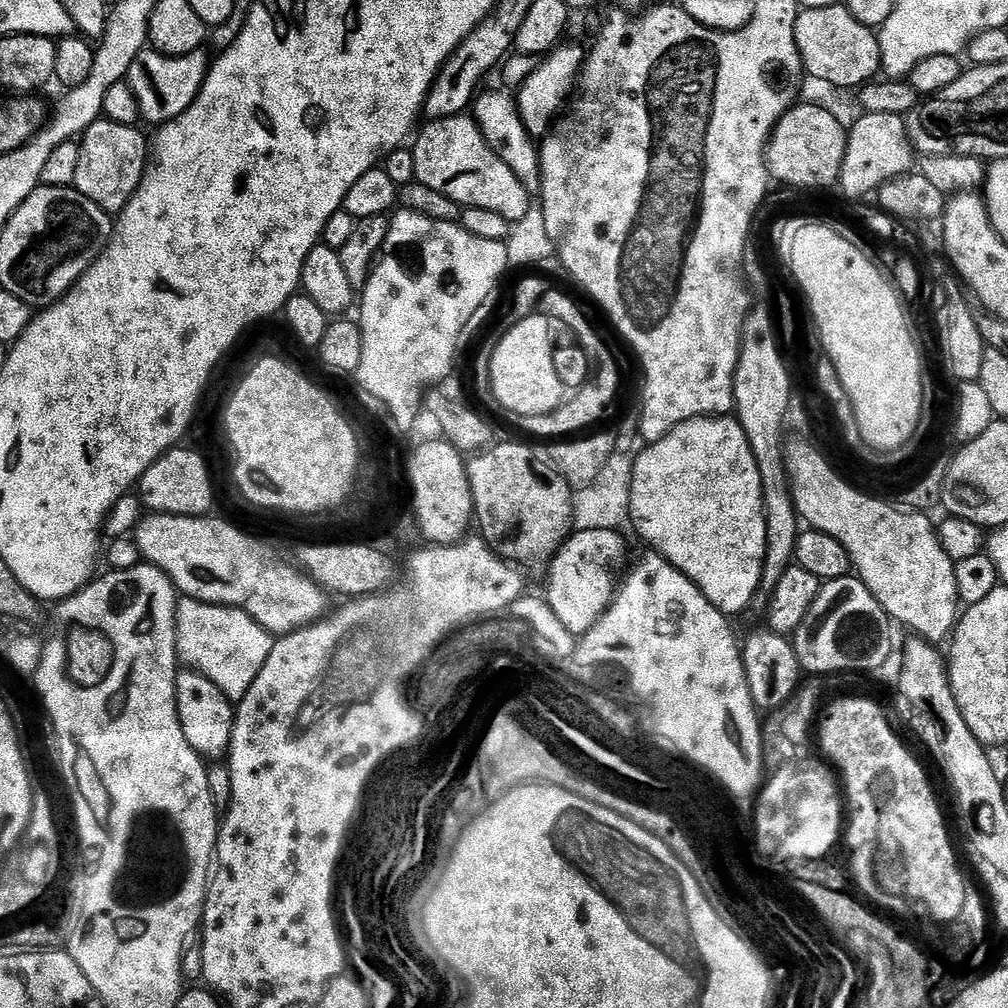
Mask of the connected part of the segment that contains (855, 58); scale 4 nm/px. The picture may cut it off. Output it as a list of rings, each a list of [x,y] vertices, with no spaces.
[[[843,3],[825,8],[806,8],[796,19],[796,45],[805,73],[836,88],[859,89],[873,79],[880,67],[880,42],[877,33],[868,28]]]

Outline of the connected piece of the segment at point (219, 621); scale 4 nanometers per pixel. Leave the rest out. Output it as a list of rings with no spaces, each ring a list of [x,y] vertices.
[[[184,598],[176,606],[176,655],[185,669],[202,674],[222,690],[227,700],[239,702],[254,686],[254,678],[266,666],[274,643],[273,633],[268,632],[250,614],[240,608],[229,608],[226,604],[208,604],[205,600]]]

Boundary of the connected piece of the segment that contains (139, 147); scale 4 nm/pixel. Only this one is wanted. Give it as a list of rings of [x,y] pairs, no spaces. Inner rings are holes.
[[[107,118],[94,121],[79,141],[80,157],[78,174],[74,187],[83,196],[90,198],[109,214],[118,214],[134,198],[138,186],[148,169],[150,159],[150,140],[140,133],[139,127],[131,124],[119,124]]]

